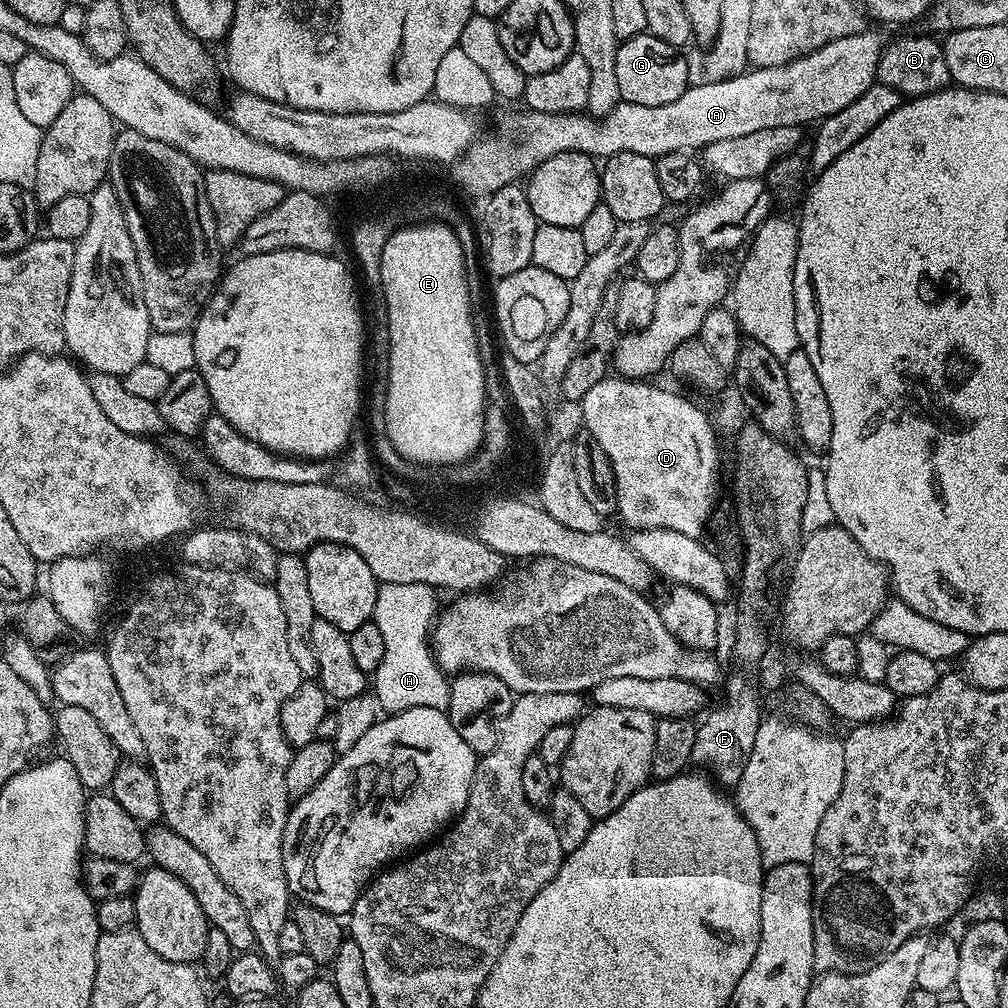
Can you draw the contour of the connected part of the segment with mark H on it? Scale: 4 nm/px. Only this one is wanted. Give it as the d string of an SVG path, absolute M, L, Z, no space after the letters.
M390 582L377 587L371 623L376 624L382 633L382 638L386 642L386 654L382 657L382 666L378 666L374 674L374 695L385 713L395 714L411 708L447 709L452 686L449 677L436 665L430 643L434 617L438 612L436 596L438 596L437 589L418 582Z

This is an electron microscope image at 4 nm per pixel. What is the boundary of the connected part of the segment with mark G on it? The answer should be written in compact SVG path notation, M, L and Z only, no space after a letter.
M647 34L623 41L616 49L614 67L620 99L626 104L666 106L666 102L674 102L674 98L678 98L690 86L685 53L662 42L662 38Z

